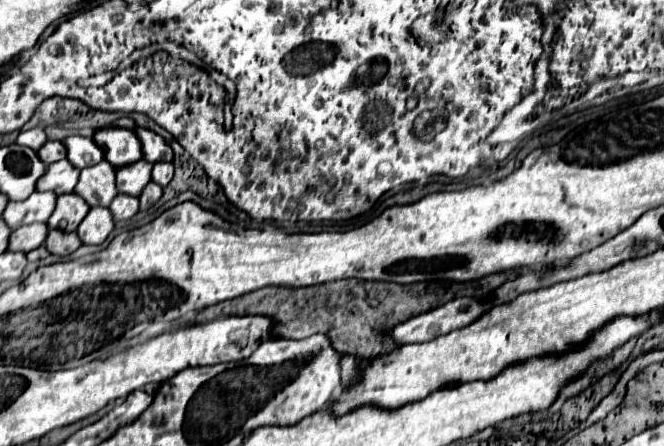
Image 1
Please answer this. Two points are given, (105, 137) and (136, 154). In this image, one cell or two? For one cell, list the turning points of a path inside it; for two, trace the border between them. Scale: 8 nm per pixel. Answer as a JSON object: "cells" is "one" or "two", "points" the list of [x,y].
{"cells":"one","points":[[114,147],[115,160]]}

